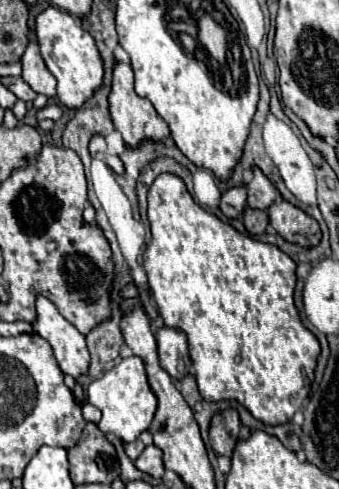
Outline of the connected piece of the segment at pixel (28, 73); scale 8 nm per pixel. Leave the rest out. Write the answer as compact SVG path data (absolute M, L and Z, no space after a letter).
M30 43L22 55L22 77L36 91L46 97L56 97L56 79L50 75L38 43Z

